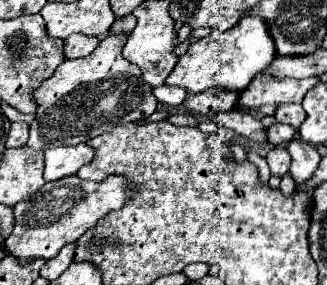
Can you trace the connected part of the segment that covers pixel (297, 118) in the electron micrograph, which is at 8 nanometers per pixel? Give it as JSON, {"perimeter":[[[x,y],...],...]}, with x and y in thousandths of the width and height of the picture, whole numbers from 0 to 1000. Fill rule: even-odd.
{"perimeter":[[[872,361],[872,368],[853,368],[847,396],[841,396],[841,418],[853,432],[878,432],[890,446],[902,446],[902,460],[914,453],[914,439],[927,432],[933,418],[933,389],[920,368],[896,368],[896,361]]]}

